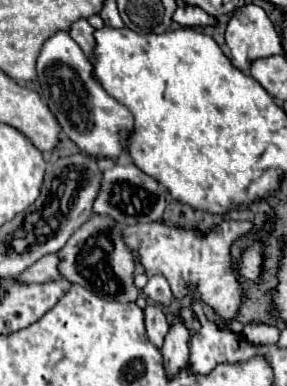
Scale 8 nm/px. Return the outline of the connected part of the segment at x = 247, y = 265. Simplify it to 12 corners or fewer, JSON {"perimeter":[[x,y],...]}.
{"perimeter":[[260,239],[240,257],[240,273],[244,279],[260,281],[262,253]]}

